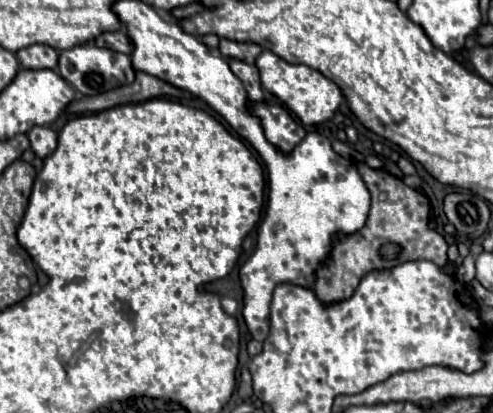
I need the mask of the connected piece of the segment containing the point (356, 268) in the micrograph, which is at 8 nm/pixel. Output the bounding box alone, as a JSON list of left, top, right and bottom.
[313,163,447,305]

